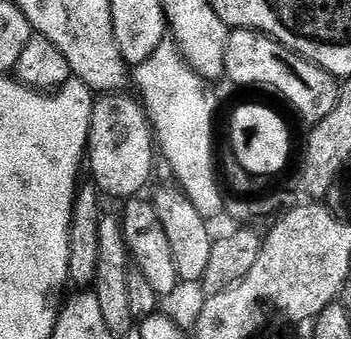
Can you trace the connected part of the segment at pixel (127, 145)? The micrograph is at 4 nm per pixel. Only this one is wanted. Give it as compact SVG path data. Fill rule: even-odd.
M115 92L99 97L94 103L88 147L88 170L94 173L93 185L103 195L133 199L150 182L154 174L156 156L155 132L150 119L137 97L125 98L125 93Z

